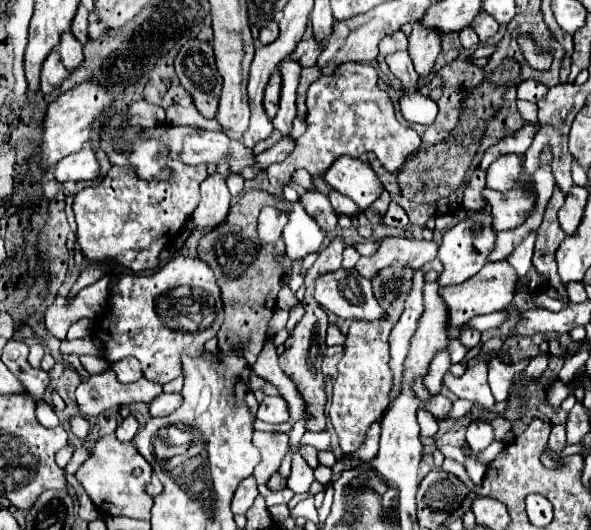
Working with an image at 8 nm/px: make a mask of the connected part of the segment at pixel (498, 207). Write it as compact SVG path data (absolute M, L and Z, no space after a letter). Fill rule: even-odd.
M519 179L511 191L499 193L483 189L485 199L491 203L491 215L493 215L493 227L497 231L517 229L525 223L531 209L535 207L535 193L525 187L525 183Z

